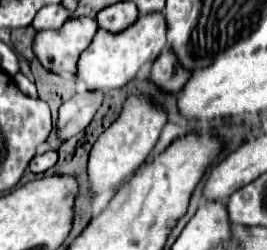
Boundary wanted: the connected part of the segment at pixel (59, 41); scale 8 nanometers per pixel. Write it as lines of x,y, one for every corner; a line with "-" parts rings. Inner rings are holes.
87,16
69,18
57,30
41,30
33,38
33,54
43,68
61,74
77,74
77,60
81,52
91,44
97,32
97,20
-
37,36
47,36
37,44

